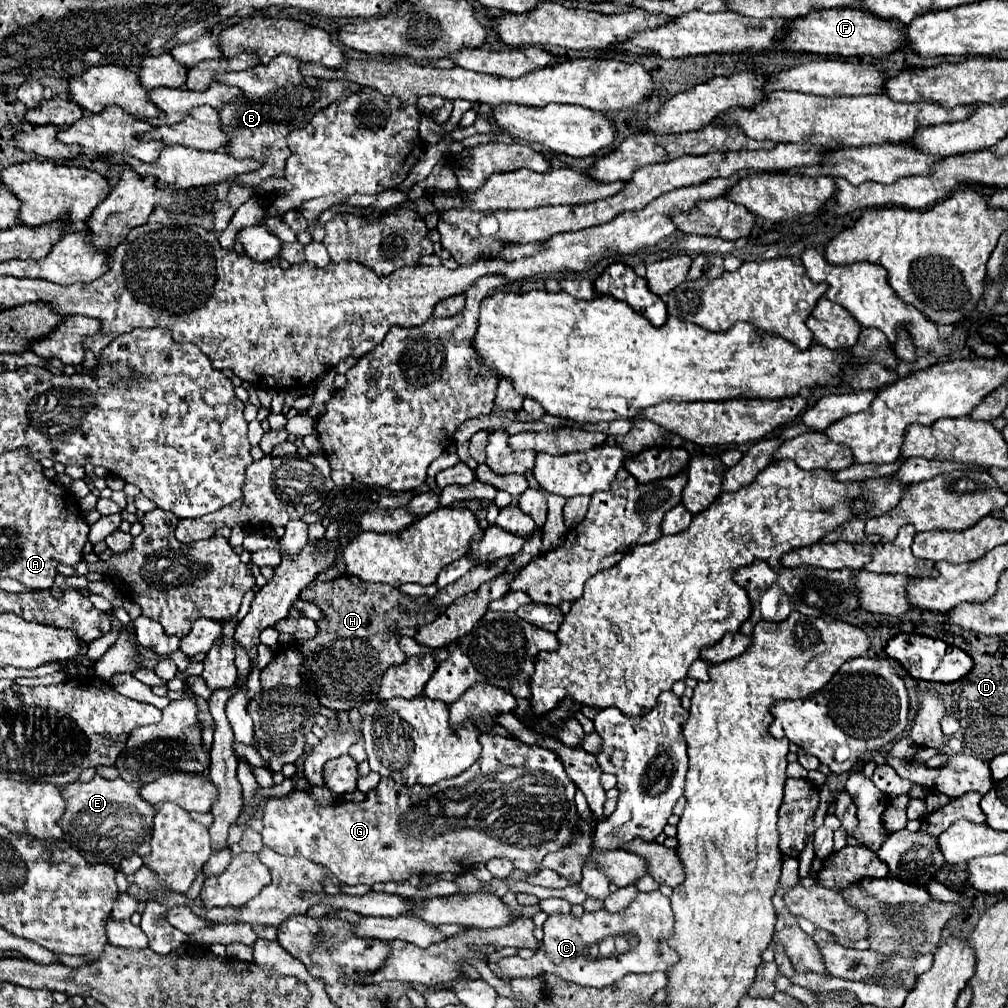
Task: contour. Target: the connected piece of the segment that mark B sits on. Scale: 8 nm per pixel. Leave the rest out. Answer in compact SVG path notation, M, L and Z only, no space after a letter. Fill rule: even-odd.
M290 54L276 56L270 64L260 64L256 68L244 72L226 72L220 74L222 84L238 86L244 96L226 104L220 112L222 128L230 136L230 150L234 158L254 158L262 160L264 166L256 172L238 176L232 184L238 186L260 186L266 178L284 176L284 162L290 156L290 150L282 150L282 142L286 136L306 126L318 110L330 106L336 100L336 80L320 80L312 76L300 74L300 60Z

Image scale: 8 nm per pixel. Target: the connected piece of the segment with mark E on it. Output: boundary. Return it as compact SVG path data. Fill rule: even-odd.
M94 776L86 784L74 782L70 786L64 786L62 794L66 800L66 812L60 818L64 840L92 864L120 864L120 860L126 856L146 856L150 852L150 834L154 826L152 820L156 816L156 808L144 802L144 798L140 798L140 786L140 782L124 782L122 778L104 780L100 776Z

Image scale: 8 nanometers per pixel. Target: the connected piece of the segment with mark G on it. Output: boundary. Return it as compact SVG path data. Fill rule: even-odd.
M480 734L478 736L480 744L482 744L482 754L478 758L478 762L474 762L464 774L448 780L448 782L440 782L436 786L406 786L404 782L394 782L392 778L382 778L380 784L370 790L366 794L366 800L360 802L360 804L354 804L354 802L340 802L340 804L332 804L332 806L322 806L320 802L314 800L312 794L308 792L302 792L302 790L294 790L292 794L284 796L284 798L270 798L266 802L266 808L264 808L264 816L262 816L262 822L264 822L264 830L262 830L262 840L268 848L276 850L278 854L282 856L306 856L310 858L312 862L316 864L322 864L326 866L342 884L376 884L376 882L404 882L408 880L410 876L414 874L442 874L442 872L450 872L450 874L464 874L468 872L472 866L476 864L482 864L482 862L488 862L492 858L508 858L518 870L524 870L524 872L534 872L536 866L542 862L542 858L548 854L548 852L554 852L558 850L560 846L564 846L568 842L568 838L572 836L574 828L578 826L578 812L576 812L576 806L574 806L574 792L576 792L576 784L568 778L560 758L552 752L552 750L546 750L546 748L540 748L540 746L528 746L528 744L522 744L520 740L516 738L504 738L504 736L496 736L496 734ZM506 768L514 768L514 776L506 782L500 780L500 772L504 772Z

